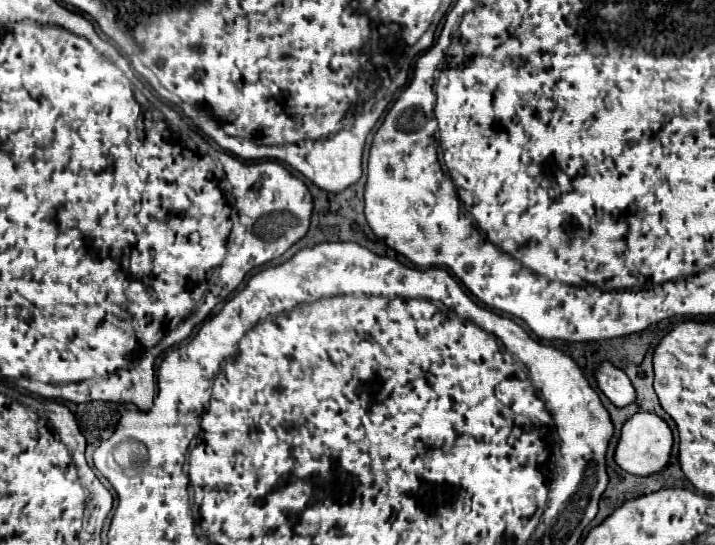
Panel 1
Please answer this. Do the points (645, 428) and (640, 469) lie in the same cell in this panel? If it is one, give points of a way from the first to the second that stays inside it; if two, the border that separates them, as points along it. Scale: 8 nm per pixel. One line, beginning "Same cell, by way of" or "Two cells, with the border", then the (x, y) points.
Same cell, by way of (640, 449)

